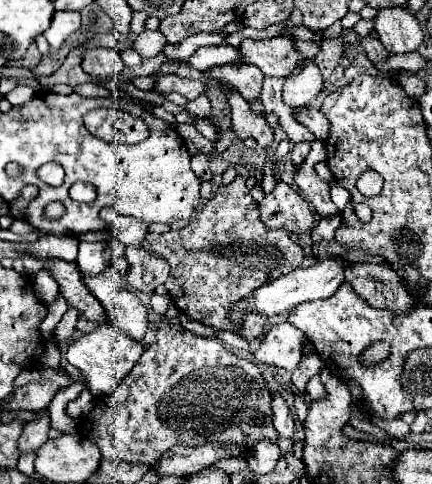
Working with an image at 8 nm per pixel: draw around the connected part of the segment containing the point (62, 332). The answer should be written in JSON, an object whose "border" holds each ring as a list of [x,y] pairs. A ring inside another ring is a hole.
{"border":[[[71,308],[63,314],[61,322],[59,322],[59,324],[55,326],[55,330],[53,330],[53,338],[55,338],[57,346],[63,346],[65,342],[69,342],[69,338],[71,338],[73,332],[75,332],[75,322],[77,322],[77,318],[79,318],[77,310],[71,310]]]}

